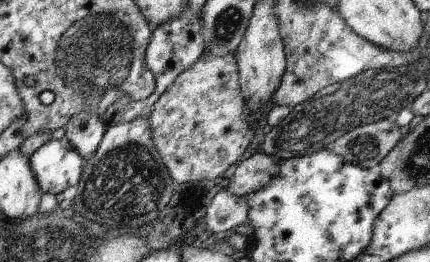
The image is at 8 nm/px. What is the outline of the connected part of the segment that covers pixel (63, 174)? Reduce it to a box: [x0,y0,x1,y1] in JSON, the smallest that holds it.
[29,135,85,196]

